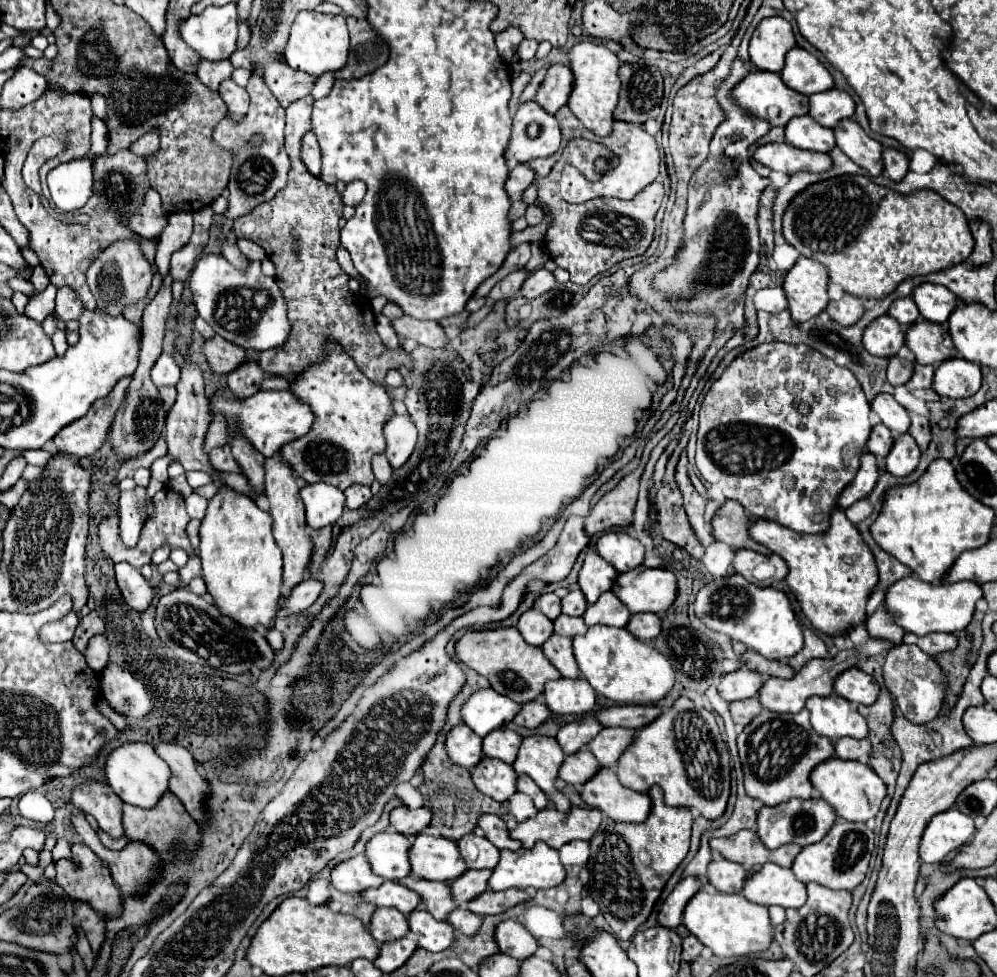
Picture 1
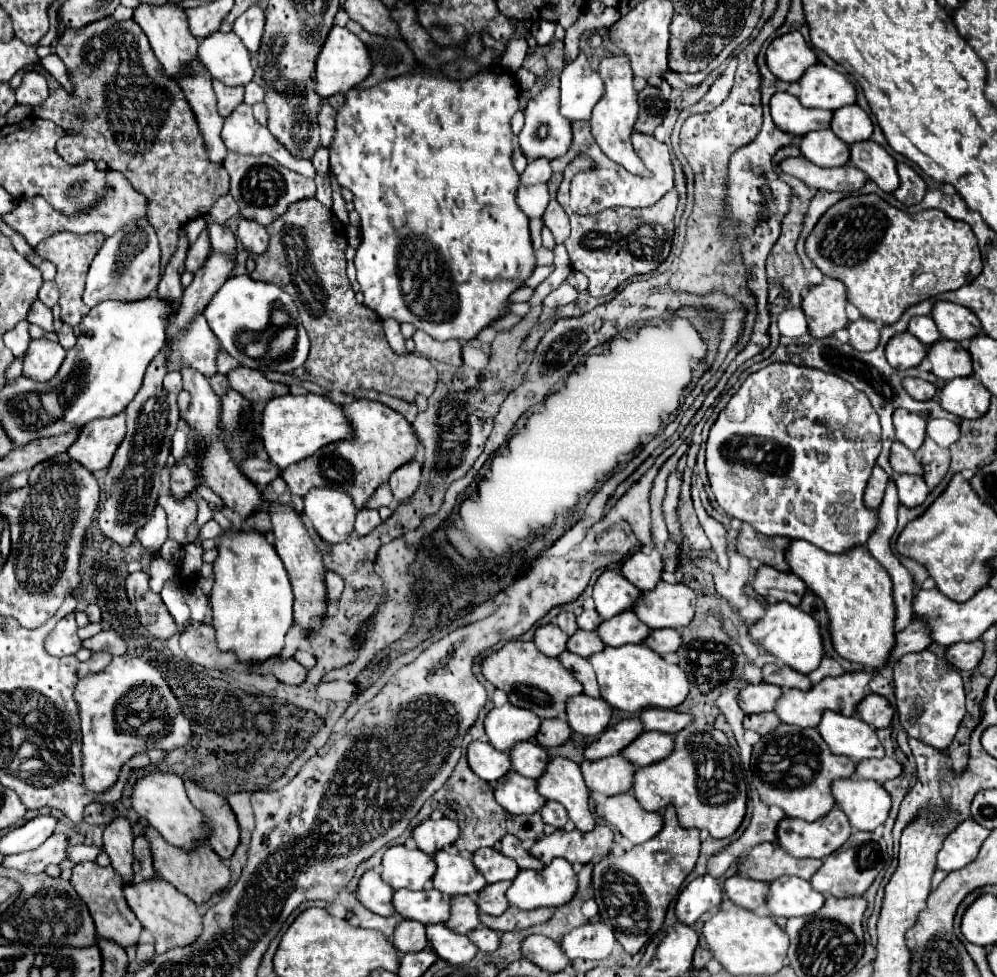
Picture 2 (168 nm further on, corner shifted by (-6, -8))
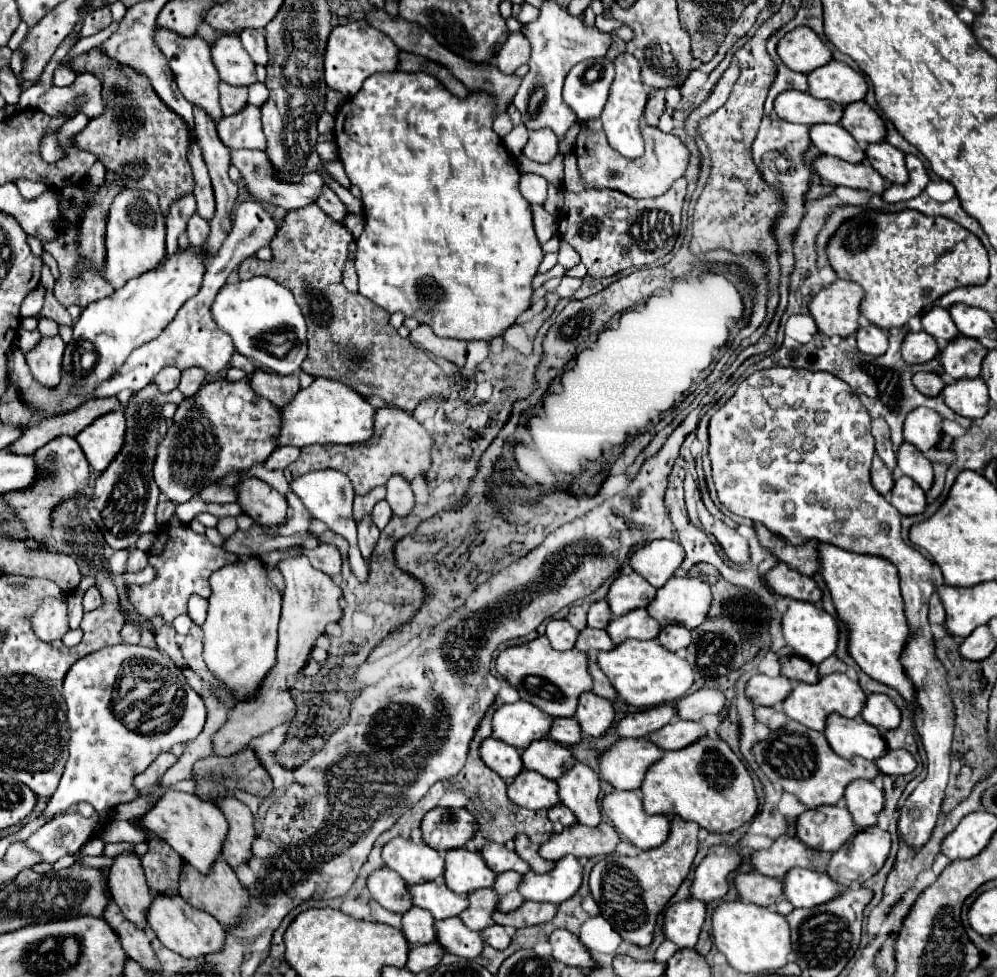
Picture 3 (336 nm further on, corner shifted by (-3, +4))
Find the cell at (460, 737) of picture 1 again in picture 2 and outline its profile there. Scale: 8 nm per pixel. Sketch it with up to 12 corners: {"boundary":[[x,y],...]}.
{"boundary":[[488,742],[468,746],[468,766],[486,782],[498,782],[508,770],[506,752]]}

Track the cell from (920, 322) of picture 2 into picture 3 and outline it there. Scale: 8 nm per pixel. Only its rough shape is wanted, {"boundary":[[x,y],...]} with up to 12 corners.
{"boundary":[[933,306],[921,314],[927,334],[941,346],[959,332],[945,308]]}

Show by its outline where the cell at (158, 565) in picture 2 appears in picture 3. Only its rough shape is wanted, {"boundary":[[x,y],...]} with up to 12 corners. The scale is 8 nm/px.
{"boundary":[[151,566],[145,570],[123,572],[127,584],[147,584],[155,578]]}

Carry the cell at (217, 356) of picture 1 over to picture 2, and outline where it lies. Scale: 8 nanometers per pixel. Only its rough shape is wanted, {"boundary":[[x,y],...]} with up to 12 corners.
{"boundary":[[238,366],[226,374],[230,388],[262,406],[288,394],[286,384],[268,382],[262,372]]}

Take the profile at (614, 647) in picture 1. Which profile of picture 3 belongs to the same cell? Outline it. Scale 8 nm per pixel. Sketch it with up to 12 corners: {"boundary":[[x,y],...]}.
{"boundary":[[625,640],[597,664],[635,708],[675,702],[689,662],[657,640]]}

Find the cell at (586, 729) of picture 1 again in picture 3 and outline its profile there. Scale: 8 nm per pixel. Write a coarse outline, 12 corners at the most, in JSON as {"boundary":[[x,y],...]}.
{"boundary":[[671,704],[627,714],[617,732],[645,738],[677,718]]}

